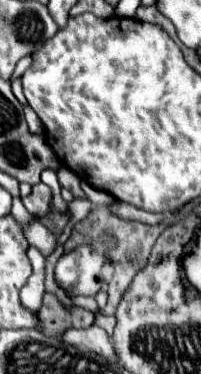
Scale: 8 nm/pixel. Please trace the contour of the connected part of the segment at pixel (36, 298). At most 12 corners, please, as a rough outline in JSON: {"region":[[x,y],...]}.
{"region":[[36,248],[28,250],[32,278],[20,290],[26,309],[42,305],[46,260]]}

